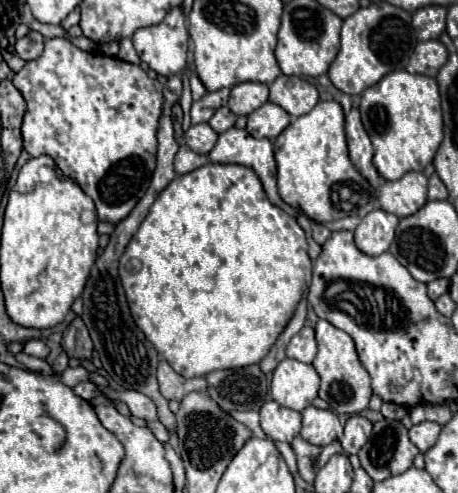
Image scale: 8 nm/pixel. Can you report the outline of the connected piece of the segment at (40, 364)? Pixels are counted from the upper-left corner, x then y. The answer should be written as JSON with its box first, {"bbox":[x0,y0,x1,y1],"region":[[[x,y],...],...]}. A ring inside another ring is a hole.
{"bbox":[16,351,56,375],"region":[[[23,351],[18,353],[16,360],[26,368],[44,375],[56,375],[53,368],[43,359],[27,355]]]}

